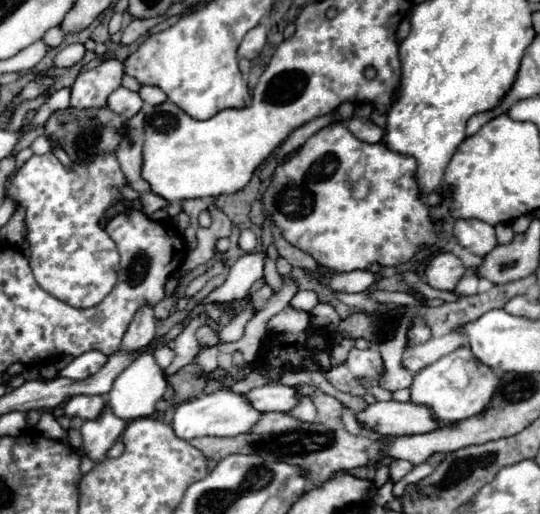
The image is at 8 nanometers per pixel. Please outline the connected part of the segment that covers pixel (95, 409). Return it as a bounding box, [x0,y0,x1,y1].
[64,394,106,420]

